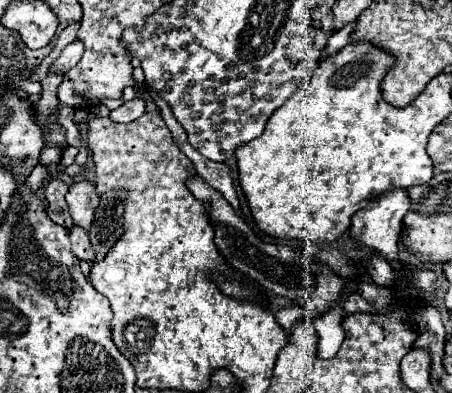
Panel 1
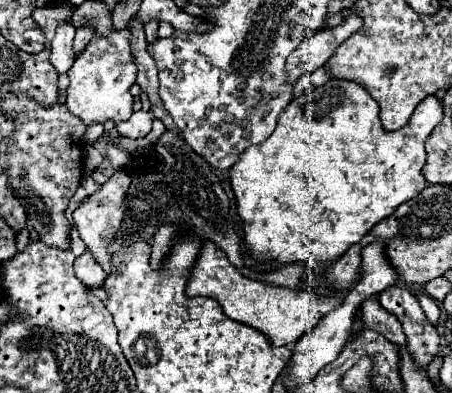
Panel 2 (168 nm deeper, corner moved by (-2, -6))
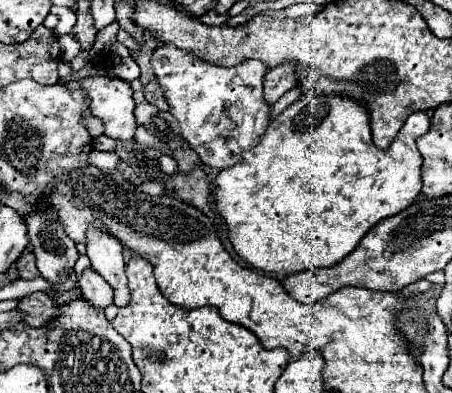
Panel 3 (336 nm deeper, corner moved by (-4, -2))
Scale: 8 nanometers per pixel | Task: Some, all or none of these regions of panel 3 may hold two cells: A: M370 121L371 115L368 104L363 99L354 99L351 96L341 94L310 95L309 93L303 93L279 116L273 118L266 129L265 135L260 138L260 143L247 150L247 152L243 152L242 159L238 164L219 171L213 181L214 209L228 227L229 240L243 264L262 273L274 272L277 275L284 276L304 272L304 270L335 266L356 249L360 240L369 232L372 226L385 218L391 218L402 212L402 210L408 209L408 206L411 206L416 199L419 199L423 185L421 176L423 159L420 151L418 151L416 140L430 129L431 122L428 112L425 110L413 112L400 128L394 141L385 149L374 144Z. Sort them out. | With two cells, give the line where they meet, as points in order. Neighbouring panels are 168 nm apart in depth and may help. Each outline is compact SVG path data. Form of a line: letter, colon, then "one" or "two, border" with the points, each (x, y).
A: one

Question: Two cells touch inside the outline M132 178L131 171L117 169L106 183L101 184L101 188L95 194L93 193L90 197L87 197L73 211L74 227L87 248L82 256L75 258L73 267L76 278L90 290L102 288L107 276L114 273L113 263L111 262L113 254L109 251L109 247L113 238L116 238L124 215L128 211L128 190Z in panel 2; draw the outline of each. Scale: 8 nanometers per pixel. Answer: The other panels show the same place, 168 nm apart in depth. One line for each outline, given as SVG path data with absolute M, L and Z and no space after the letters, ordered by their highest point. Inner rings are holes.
M117 169L113 176L108 179L101 188L87 197L74 210L72 218L74 219L74 227L79 234L79 238L83 240L86 248L90 250L96 263L102 267L108 275L114 273L111 258L113 254L109 251L113 238L116 238L124 219L126 211L129 207L128 190L132 182L132 172L129 170Z
M89 249L82 256L75 258L73 267L76 278L83 286L87 286L90 290L104 286L108 273L96 263Z

